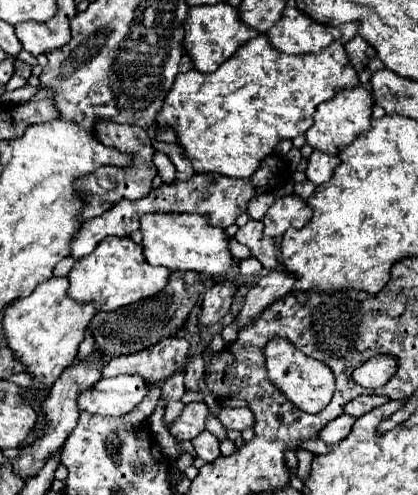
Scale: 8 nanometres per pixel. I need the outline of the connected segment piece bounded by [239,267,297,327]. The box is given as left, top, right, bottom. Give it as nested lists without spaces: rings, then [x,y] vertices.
[[[271,269],[267,275],[263,275],[259,279],[259,283],[255,287],[249,289],[245,305],[239,313],[239,327],[245,327],[251,319],[255,319],[265,307],[269,307],[269,303],[277,301],[279,297],[287,295],[293,285],[297,283],[295,275],[289,275],[285,269]]]

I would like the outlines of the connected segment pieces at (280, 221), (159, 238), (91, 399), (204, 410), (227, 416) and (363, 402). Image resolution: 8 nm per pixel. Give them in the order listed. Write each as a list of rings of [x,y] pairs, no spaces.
[[[295,193],[275,199],[263,217],[265,235],[271,239],[281,239],[289,227],[301,229],[311,219],[311,209]]]
[[[147,213],[141,217],[145,259],[151,265],[163,265],[171,271],[197,271],[221,275],[233,269],[235,259],[229,251],[231,237],[225,229],[209,225],[205,215],[197,213]]]
[[[119,375],[113,379],[101,379],[95,383],[93,389],[85,391],[77,401],[79,409],[97,413],[97,415],[109,415],[109,417],[121,417],[141,399],[145,399],[145,393],[149,391],[149,385],[145,379],[139,379],[137,375]]]
[[[189,403],[183,407],[181,415],[169,427],[169,433],[179,441],[191,441],[205,431],[207,415],[209,415],[209,407],[205,403]]]
[[[249,407],[221,409],[219,421],[225,425],[225,429],[235,429],[235,431],[245,431],[249,427],[255,427],[253,411],[249,411]]]
[[[361,395],[361,397],[355,397],[351,399],[347,405],[345,405],[345,413],[351,415],[351,417],[359,417],[379,405],[383,405],[385,401],[389,401],[387,397],[379,397],[379,395]]]

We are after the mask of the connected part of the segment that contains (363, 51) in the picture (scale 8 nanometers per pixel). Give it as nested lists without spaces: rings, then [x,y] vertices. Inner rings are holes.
[[[353,37],[349,43],[345,43],[345,49],[349,53],[349,59],[353,63],[353,67],[357,69],[359,73],[359,79],[361,79],[361,85],[365,89],[369,89],[369,79],[375,71],[383,69],[385,65],[381,63],[381,59],[377,59],[377,53],[375,49],[363,39],[363,37]]]

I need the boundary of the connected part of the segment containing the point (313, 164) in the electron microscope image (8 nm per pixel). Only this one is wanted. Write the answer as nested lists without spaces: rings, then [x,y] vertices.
[[[313,151],[313,155],[309,157],[309,165],[307,165],[307,181],[311,181],[313,185],[319,183],[327,183],[333,177],[335,167],[339,165],[339,157],[335,155],[325,155],[321,151]]]

